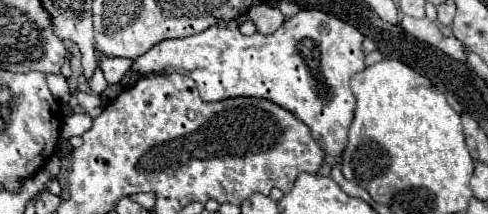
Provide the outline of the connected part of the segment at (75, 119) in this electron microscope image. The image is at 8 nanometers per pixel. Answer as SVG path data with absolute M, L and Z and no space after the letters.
M70 114L62 122L60 136L68 140L72 136L82 136L90 128L92 128L92 118L88 114Z

